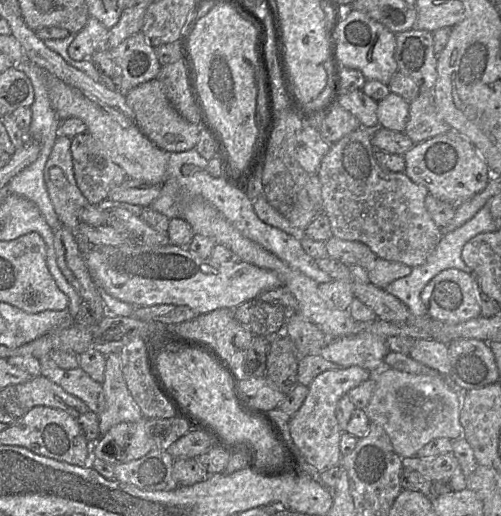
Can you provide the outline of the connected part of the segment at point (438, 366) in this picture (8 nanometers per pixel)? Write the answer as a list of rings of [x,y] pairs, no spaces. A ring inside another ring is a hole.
[[[415,340],[409,356],[443,376],[449,376],[451,371],[448,354],[448,344],[436,340]]]

